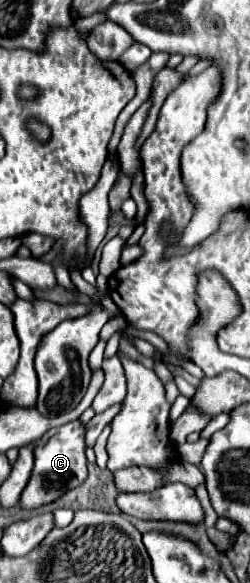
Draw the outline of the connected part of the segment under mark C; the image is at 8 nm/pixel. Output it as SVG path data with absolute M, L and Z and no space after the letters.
M69 421L61 427L49 429L33 449L35 467L33 475L19 499L23 509L37 509L39 505L51 503L61 497L65 491L79 487L87 479L87 459L85 459L85 443L83 443L85 425L81 421Z

